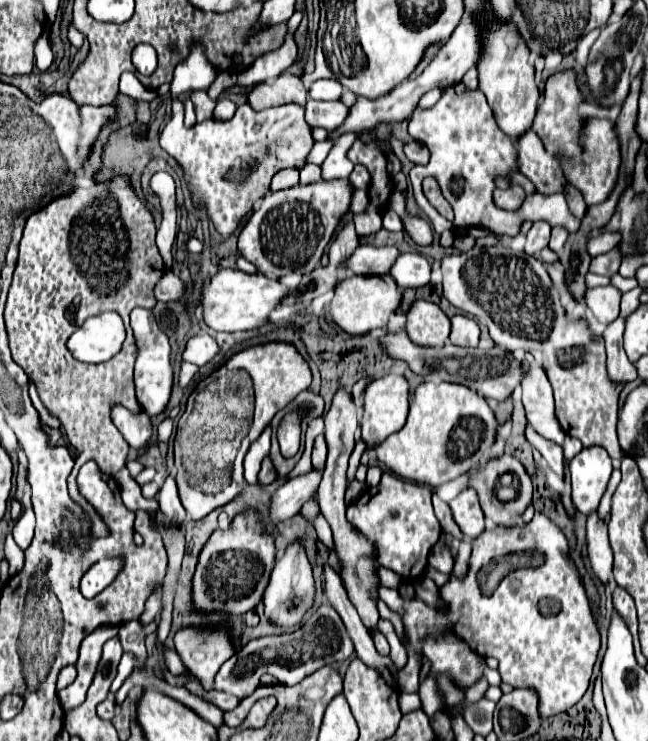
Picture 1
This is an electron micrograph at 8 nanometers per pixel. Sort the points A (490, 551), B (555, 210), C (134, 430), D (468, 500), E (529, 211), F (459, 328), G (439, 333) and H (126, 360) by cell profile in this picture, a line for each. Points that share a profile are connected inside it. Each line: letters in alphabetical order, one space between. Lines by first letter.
A
B E
C
D
F
G
H

